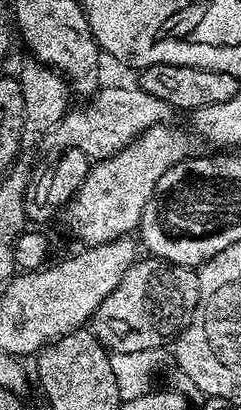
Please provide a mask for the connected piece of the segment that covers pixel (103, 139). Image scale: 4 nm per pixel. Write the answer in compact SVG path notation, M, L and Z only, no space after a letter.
M137 86L131 88L107 88L100 87L94 96L86 101L84 108L72 107L67 115L63 117L61 123L49 134L50 143L55 143L56 149L60 148L79 148L92 161L104 160L113 154L117 154L125 146L129 146L137 139L142 132L158 126L158 124L168 123L173 116L173 110L161 98L153 98L153 94L145 94Z

